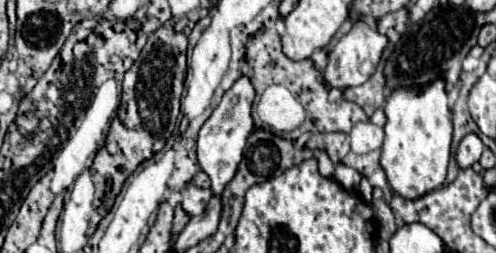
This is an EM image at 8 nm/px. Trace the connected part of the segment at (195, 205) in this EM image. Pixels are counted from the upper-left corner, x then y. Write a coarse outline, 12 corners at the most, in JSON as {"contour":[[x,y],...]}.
{"contour":[[193,182],[183,188],[183,208],[197,216],[205,210],[211,190]]}

